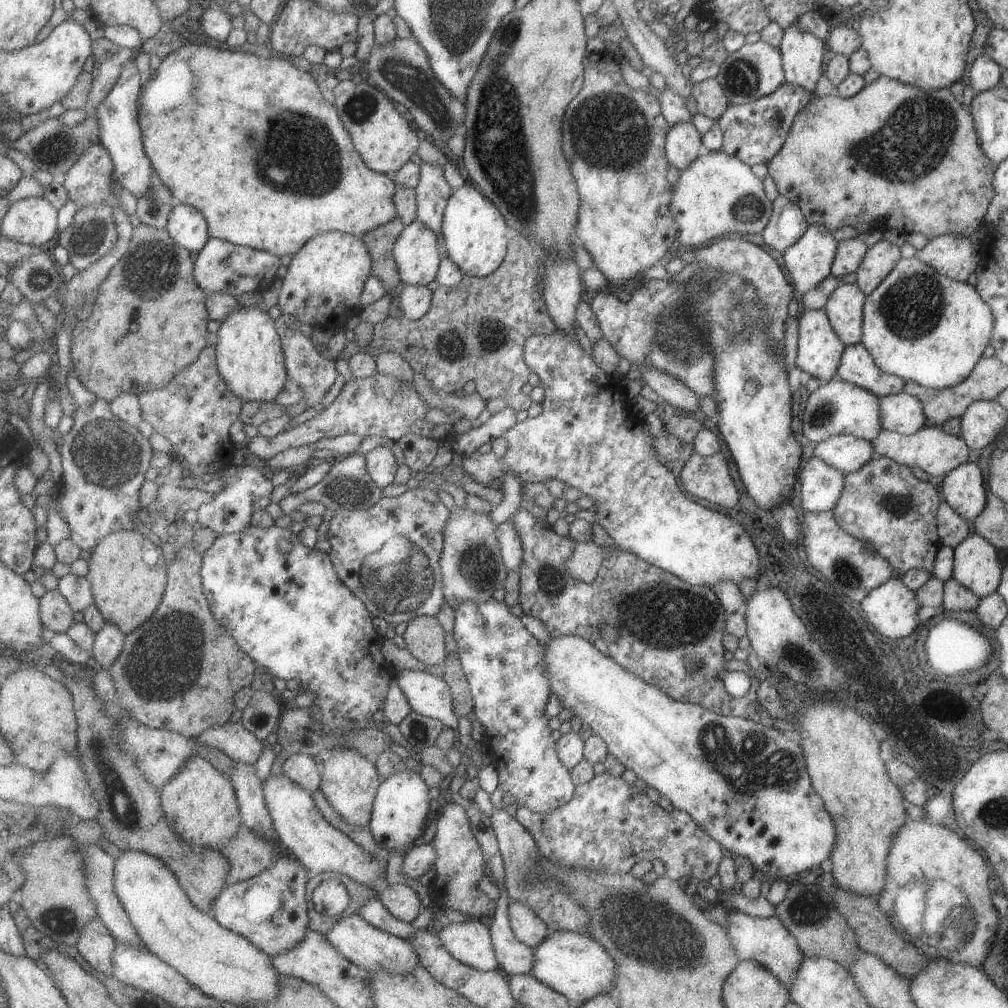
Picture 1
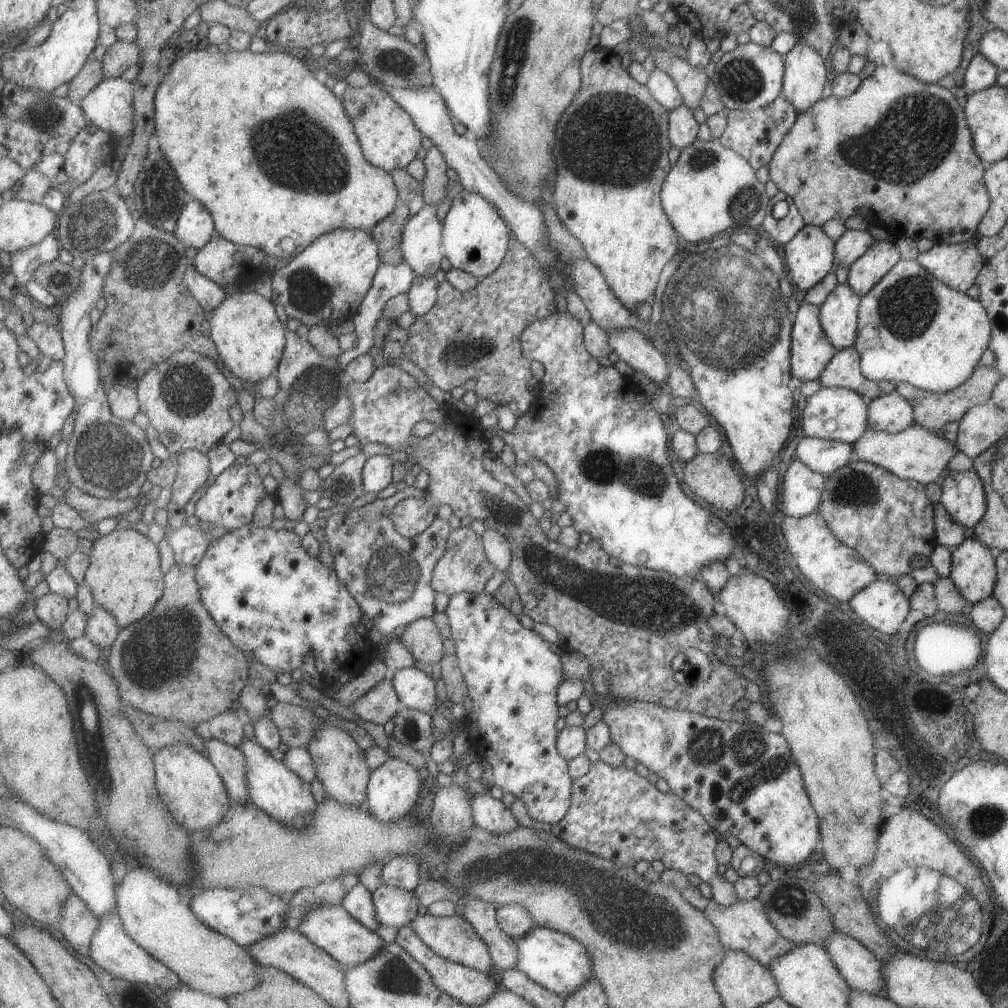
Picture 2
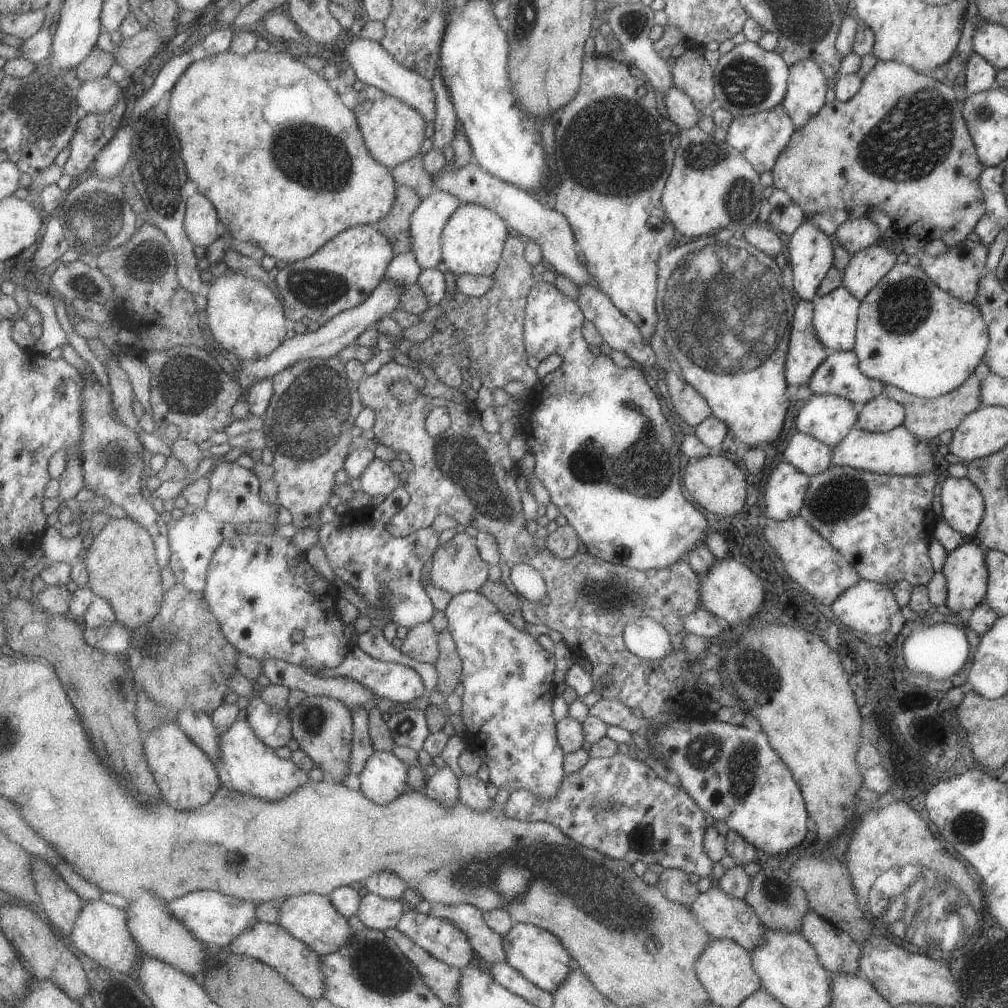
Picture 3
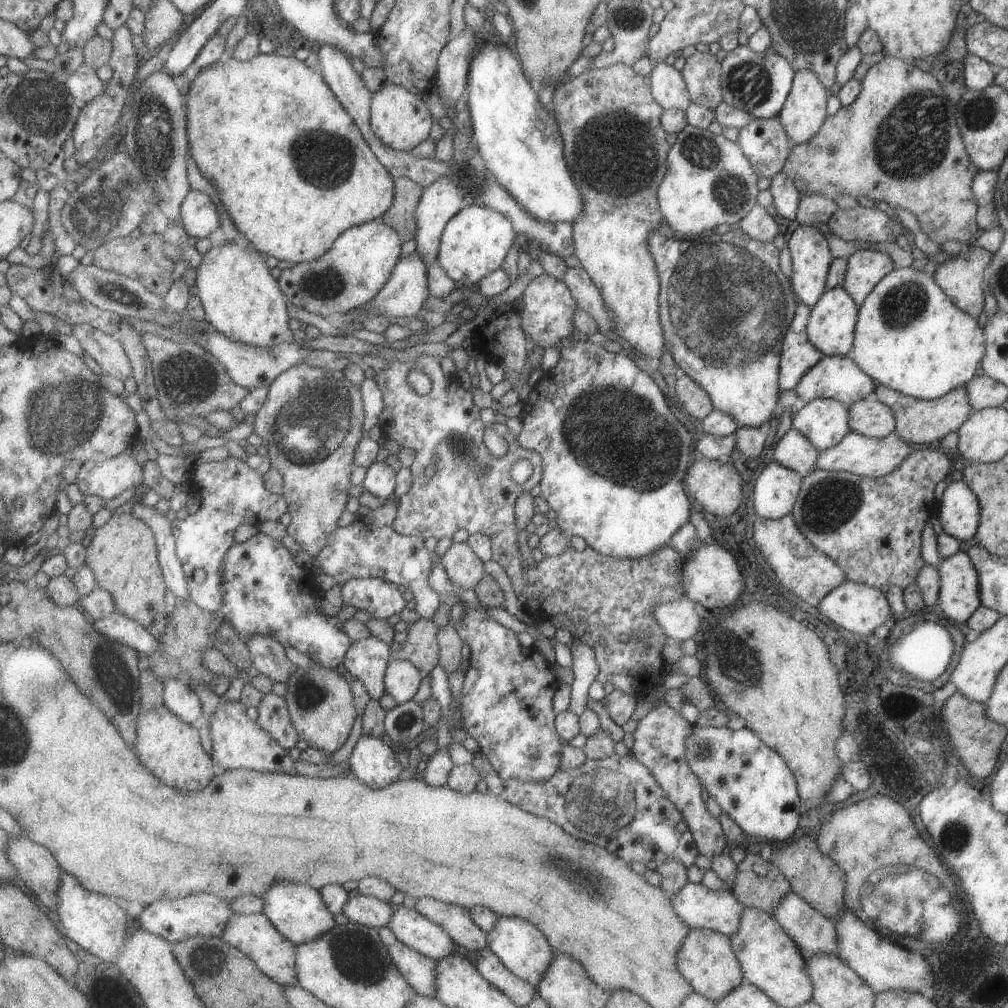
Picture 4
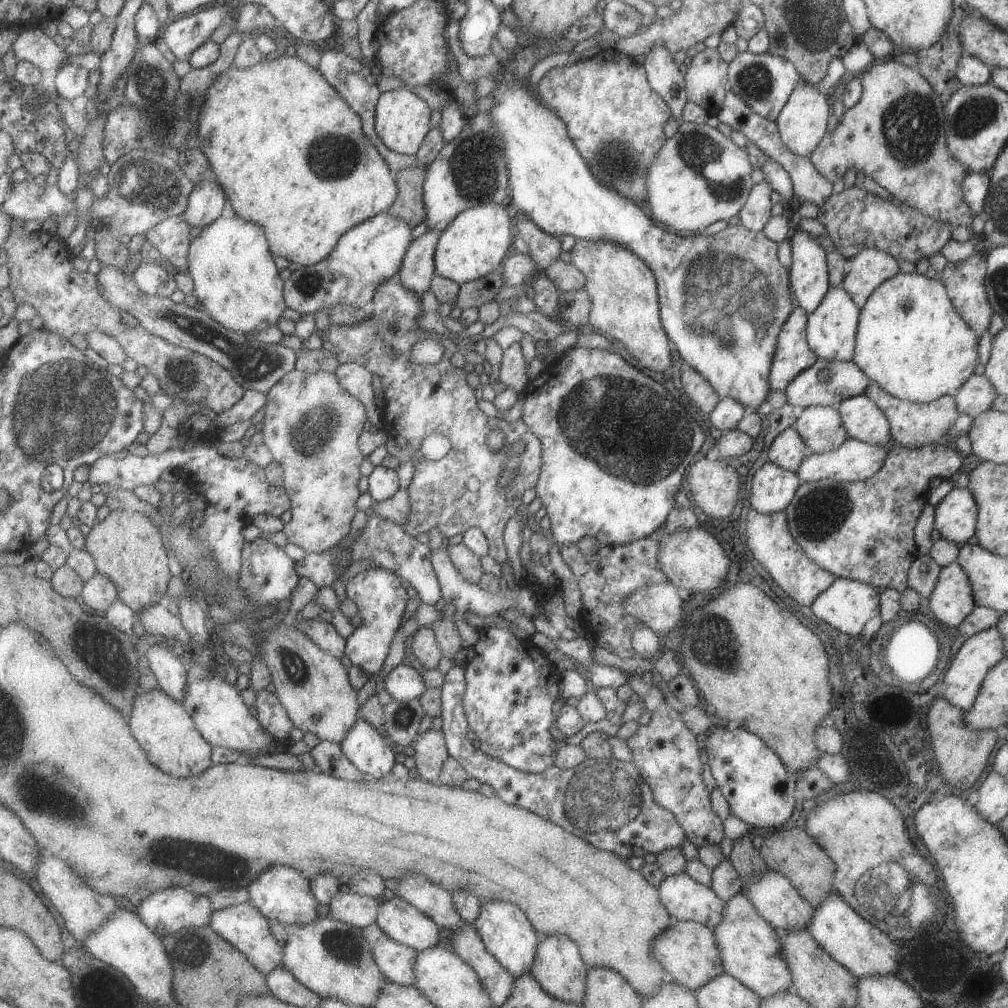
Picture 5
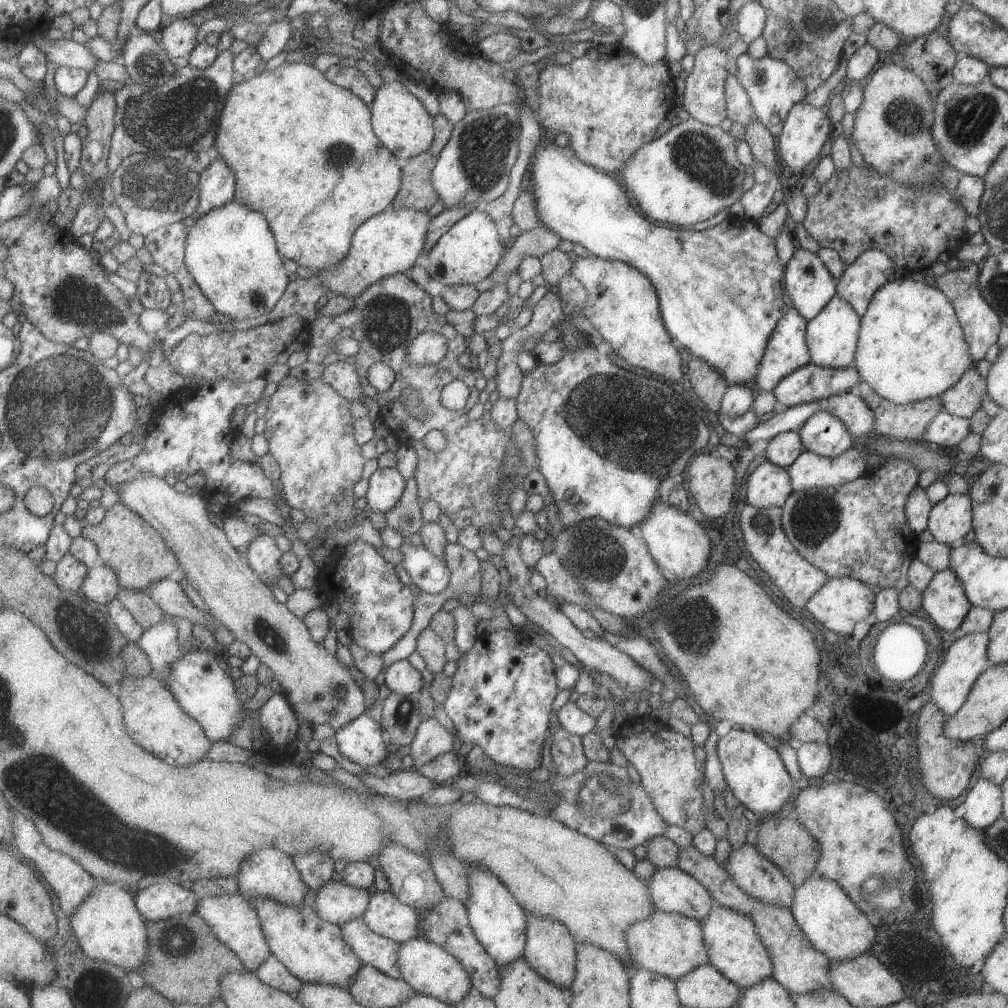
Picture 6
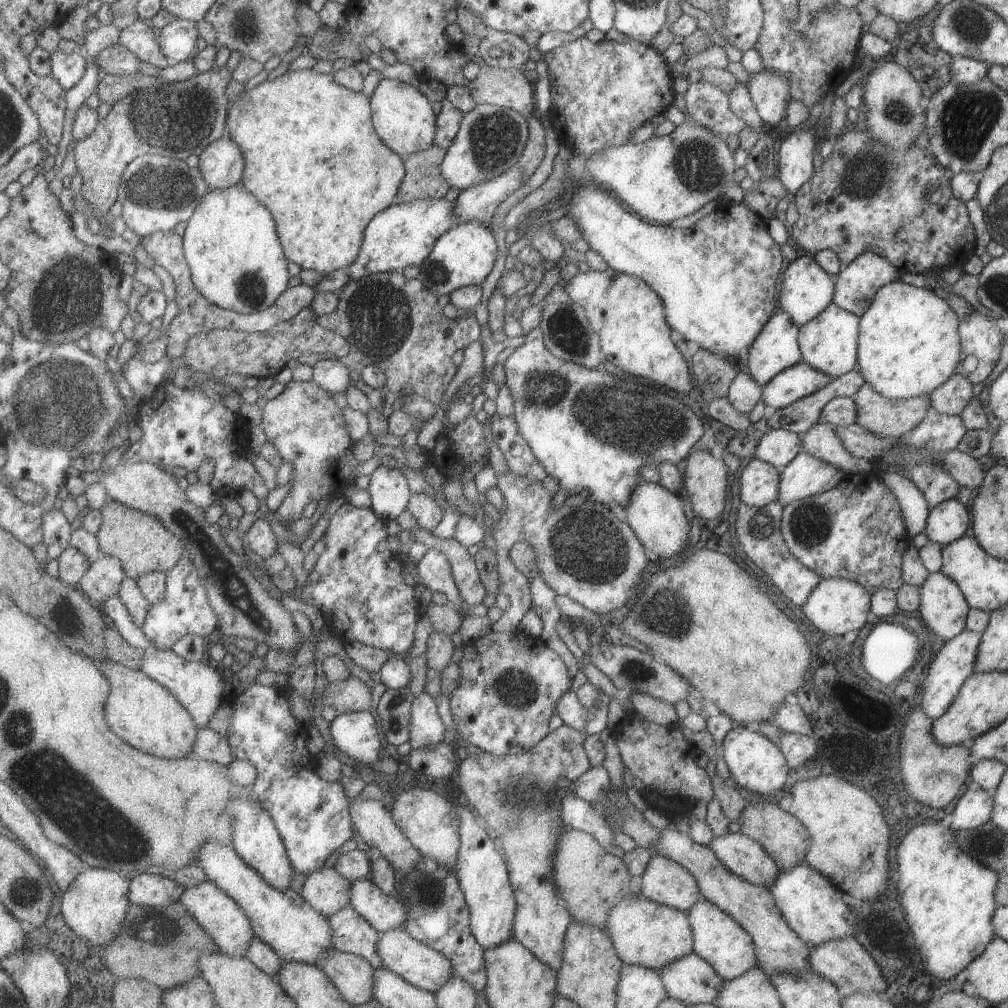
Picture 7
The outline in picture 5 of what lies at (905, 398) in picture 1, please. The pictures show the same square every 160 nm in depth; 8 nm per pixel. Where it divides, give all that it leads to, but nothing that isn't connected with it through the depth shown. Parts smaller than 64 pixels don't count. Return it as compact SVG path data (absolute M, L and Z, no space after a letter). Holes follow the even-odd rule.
M855 395L832 406L839 414L847 436L872 445L891 445L887 418L867 395Z

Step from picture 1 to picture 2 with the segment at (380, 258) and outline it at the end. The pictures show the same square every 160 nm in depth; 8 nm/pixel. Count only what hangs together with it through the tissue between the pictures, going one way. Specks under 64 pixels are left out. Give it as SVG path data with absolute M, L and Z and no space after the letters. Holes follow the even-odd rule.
M399 204L394 213L370 230L377 239L383 263L400 265L406 261L402 251L402 238L411 216L410 206Z

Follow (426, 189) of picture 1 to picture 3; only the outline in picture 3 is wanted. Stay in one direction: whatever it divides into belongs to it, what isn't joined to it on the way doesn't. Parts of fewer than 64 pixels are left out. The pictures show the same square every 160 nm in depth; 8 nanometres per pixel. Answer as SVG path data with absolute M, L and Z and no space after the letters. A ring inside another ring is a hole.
M440 67L436 78L432 81L432 85L437 93L438 115L435 122L435 131L431 139L433 148L445 150L456 137L455 128L457 128L457 122L459 122L460 118L452 101L451 93L440 73Z

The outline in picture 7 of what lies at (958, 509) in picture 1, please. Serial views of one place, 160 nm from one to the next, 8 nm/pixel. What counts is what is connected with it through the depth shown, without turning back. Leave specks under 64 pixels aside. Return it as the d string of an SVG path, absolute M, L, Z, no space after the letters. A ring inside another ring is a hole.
M956 498L930 508L924 534L929 542L942 546L961 538L969 526L970 511Z

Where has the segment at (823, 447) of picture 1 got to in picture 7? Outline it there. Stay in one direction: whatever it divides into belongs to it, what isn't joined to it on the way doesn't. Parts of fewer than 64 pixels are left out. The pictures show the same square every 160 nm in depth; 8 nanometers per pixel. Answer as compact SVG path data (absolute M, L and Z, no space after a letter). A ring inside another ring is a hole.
M771 429L758 440L753 455L780 470L801 452L801 435L785 429Z

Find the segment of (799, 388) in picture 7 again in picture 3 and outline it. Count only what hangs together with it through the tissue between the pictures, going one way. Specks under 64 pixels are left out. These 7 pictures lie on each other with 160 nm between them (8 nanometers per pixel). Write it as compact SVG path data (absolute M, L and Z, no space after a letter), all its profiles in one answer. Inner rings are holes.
M854 350L831 351L820 362L807 384L813 394L832 394L857 404L869 402L883 392L884 384L861 374Z

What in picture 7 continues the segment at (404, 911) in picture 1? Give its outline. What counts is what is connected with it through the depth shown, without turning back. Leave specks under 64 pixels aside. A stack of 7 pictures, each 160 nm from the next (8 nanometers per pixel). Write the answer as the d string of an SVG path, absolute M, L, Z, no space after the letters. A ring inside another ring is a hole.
M321 867L307 875L302 896L327 917L351 905L353 884L335 868Z

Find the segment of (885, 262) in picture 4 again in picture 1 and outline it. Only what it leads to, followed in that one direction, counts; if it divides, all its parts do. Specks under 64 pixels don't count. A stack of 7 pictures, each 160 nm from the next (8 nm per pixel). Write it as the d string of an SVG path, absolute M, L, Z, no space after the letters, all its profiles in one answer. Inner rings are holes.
M882 239L866 250L855 271L855 284L868 295L899 262L900 248Z

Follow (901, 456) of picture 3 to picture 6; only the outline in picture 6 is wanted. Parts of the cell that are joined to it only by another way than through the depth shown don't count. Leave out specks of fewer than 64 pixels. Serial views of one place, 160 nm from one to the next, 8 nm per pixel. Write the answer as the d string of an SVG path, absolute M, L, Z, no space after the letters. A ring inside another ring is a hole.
M853 446L833 458L802 450L787 468L792 490L836 487L851 482L870 469L868 456Z

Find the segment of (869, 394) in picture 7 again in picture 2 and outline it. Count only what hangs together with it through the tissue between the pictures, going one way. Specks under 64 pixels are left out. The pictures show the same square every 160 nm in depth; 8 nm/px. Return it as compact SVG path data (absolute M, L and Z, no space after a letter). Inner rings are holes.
M993 364L987 366L977 365L965 382L947 392L933 393L924 391L904 382L896 383L895 392L912 406L915 424L922 426L924 429L940 433L943 425L948 422L955 421L958 423L959 419L971 406L989 403L992 388L1001 378L1002 376L997 372Z

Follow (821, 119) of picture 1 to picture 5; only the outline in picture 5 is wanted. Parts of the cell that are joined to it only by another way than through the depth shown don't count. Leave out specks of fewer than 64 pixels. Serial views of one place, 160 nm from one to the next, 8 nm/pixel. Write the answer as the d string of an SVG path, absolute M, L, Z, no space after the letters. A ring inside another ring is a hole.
M889 56L886 62L881 62L881 64L872 63L869 65L860 75L860 83L862 86L862 93L859 100L851 106L850 109L846 109L840 118L839 125L832 131L826 131L826 133L821 137L821 140L815 145L812 153L807 156L811 161L811 164L815 167L815 170L826 178L831 184L835 183L837 180L841 179L845 171L852 167L856 172L863 172L864 176L868 176L873 182L876 182L885 188L887 192L893 196L895 199L899 200L901 203L905 204L907 207L912 209L917 209L921 211L921 214L928 216L929 218L935 219L939 223L947 223L951 228L956 226L966 226L971 233L971 219L973 214L972 210L967 206L965 199L962 195L961 183L965 178L967 172L969 172L965 165L957 161L955 157L948 151L948 146L946 143L945 129L944 129L944 102L937 96L937 93L931 88L931 85L919 74L913 67L907 67L895 61Z

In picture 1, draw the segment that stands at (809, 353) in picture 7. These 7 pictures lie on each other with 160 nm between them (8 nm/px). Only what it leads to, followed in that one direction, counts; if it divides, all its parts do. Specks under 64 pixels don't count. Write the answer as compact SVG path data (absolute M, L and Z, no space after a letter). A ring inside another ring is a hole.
M841 282L831 291L824 306L831 328L844 345L860 342L865 295L855 283Z

